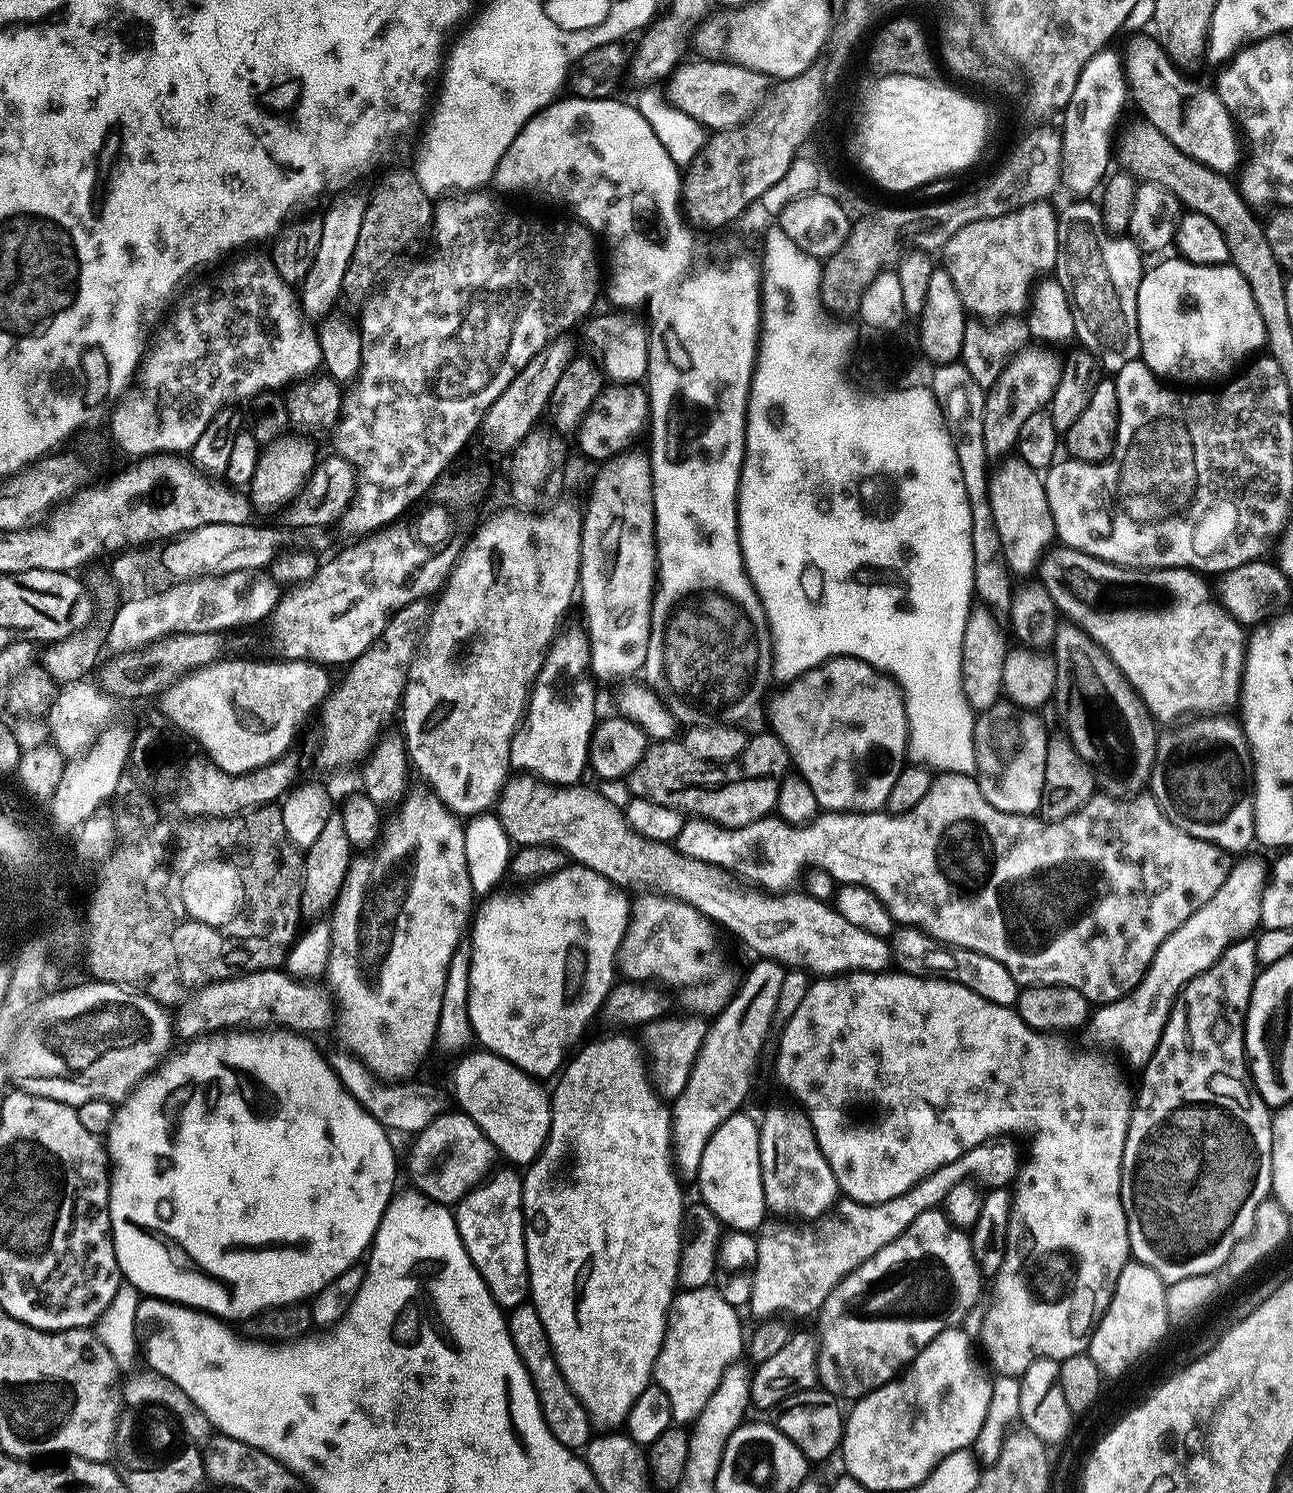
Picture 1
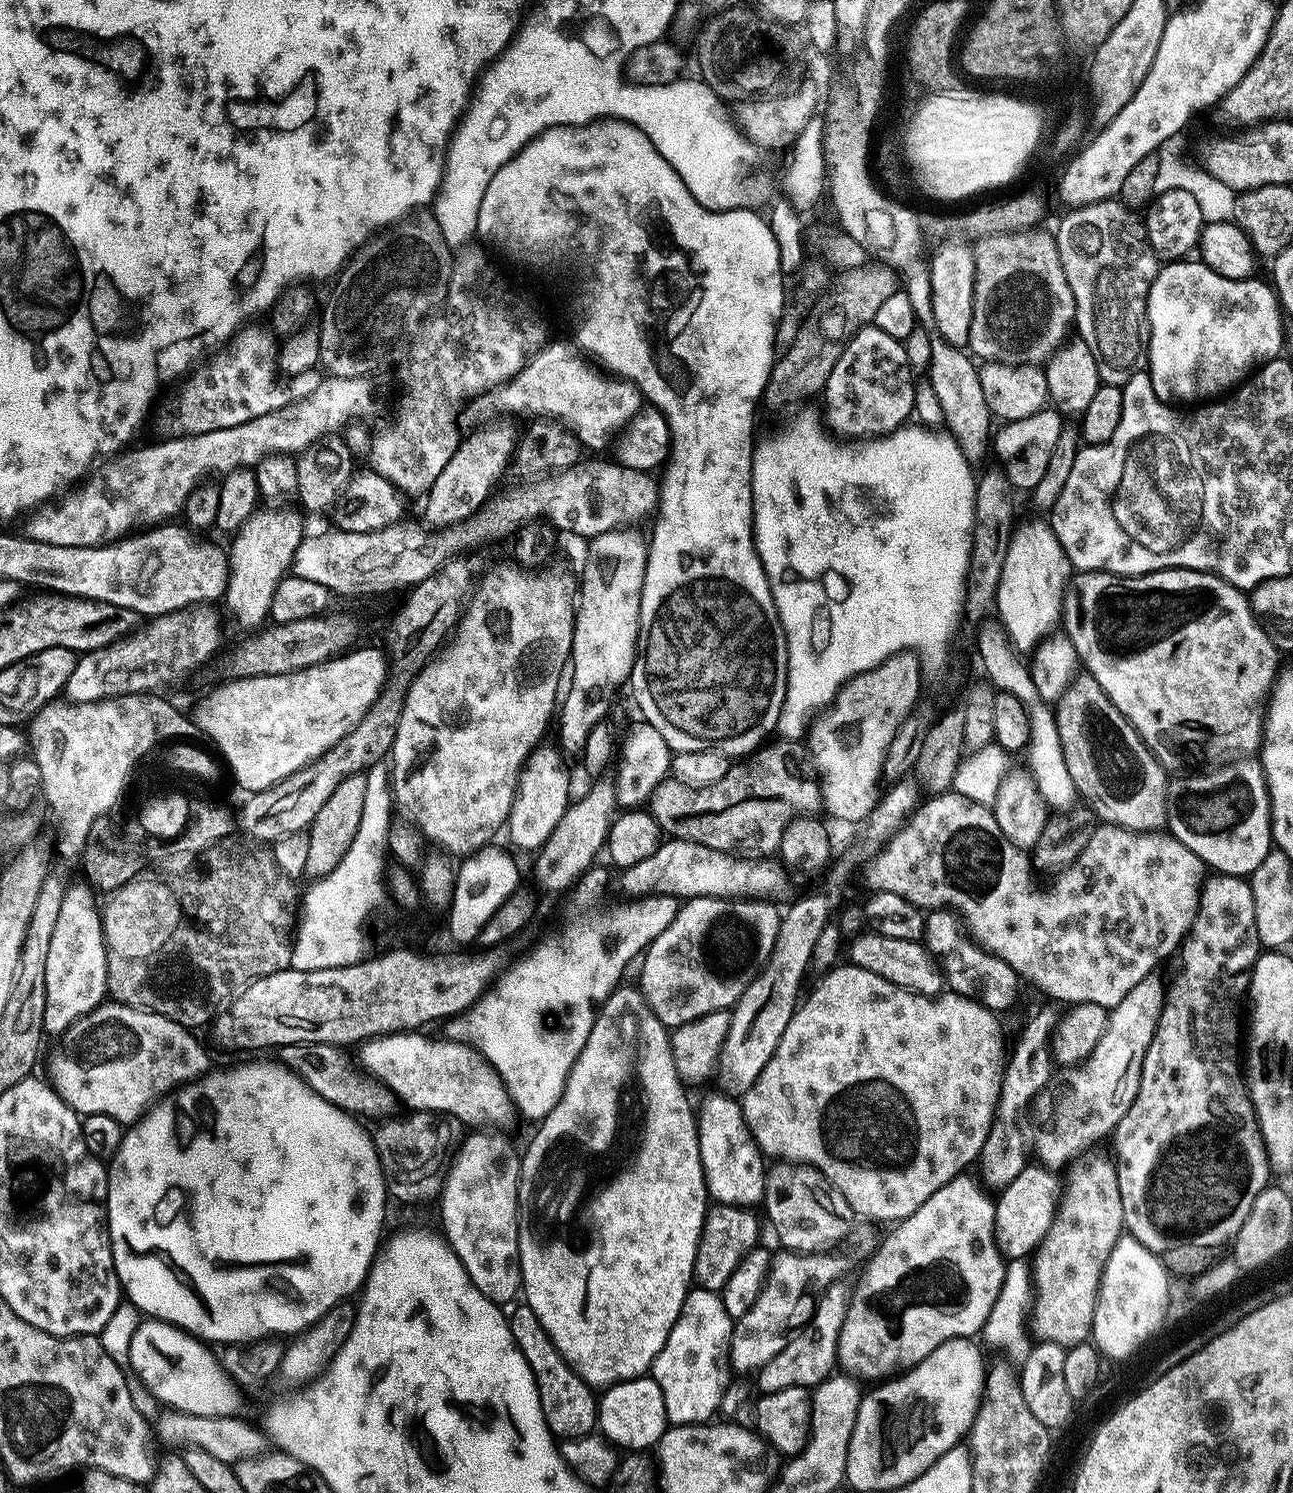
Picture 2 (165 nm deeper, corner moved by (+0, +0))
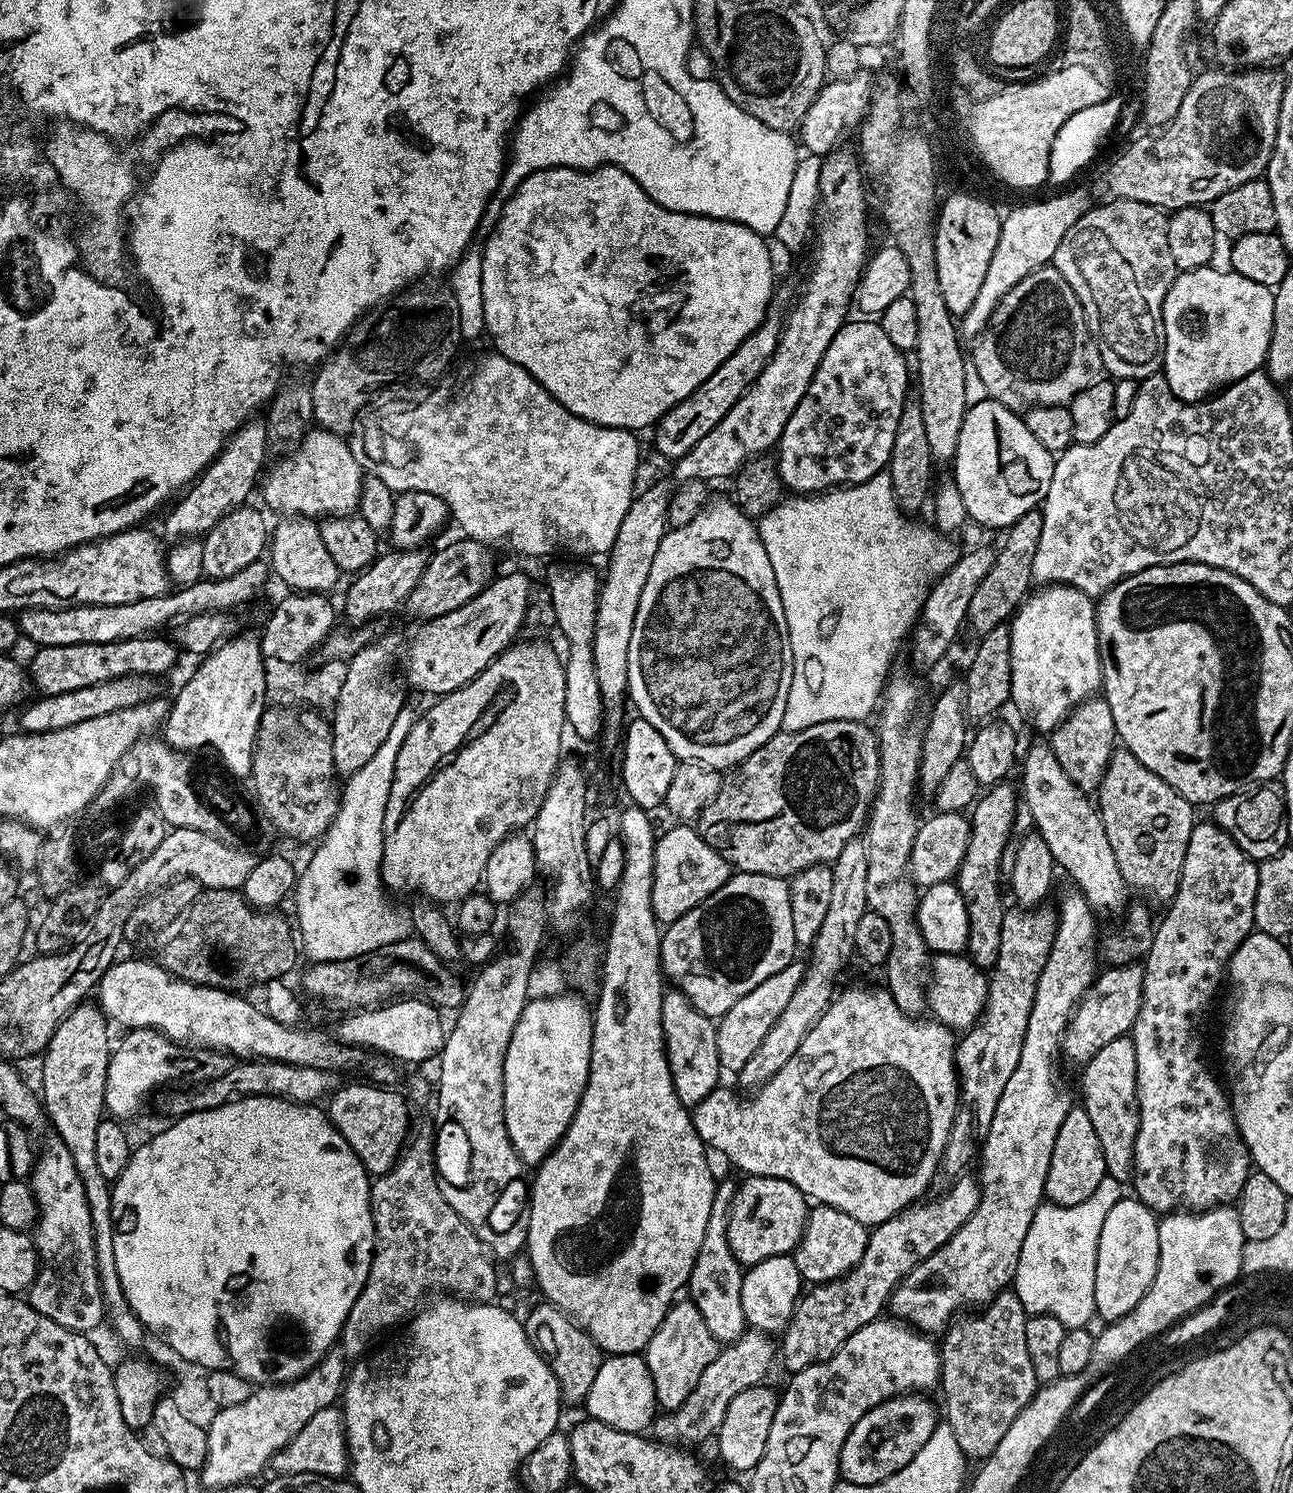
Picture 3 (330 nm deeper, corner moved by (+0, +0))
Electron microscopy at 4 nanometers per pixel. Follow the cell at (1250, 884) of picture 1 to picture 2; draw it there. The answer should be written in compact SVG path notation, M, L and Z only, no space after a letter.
M1152 973L1141 982L1131 988L1128 995L1123 996L1122 1002L1111 1009L1108 1018L1107 1030L1099 1039L1098 1046L1094 1048L1085 1063L1077 1069L1065 1067L1063 1072L1069 1078L1066 1087L1052 1106L1052 1117L1050 1119L1049 1134L1045 1137L1046 1148L1038 1152L1039 1163L1053 1170L1060 1170L1074 1159L1080 1152L1092 1147L1100 1140L1104 1141L1115 1131L1127 1110L1132 1105L1140 1085L1142 1066L1145 1062L1146 1051L1156 1033L1157 1022L1160 1020L1160 1012L1164 1008L1164 997L1166 995L1163 985L1160 986L1159 975Z

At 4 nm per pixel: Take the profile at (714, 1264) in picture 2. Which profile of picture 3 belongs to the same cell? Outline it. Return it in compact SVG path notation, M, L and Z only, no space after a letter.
M748 1176L744 1178L740 1188L738 1184L738 1187L733 1191L732 1204L728 1208L726 1238L734 1258L741 1266L751 1266L766 1258L795 1253L797 1244L804 1237L804 1225L808 1222L809 1211L809 1201L804 1193L798 1190L798 1186L794 1186L782 1178L770 1178L769 1176Z

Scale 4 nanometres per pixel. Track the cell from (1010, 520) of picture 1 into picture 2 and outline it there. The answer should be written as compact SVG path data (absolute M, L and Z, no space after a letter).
M1040 520L1024 524L1013 531L1008 541L1006 562L996 595L996 612L999 623L1008 632L1013 648L1028 654L1037 648L1045 637L1057 631L1060 611L1064 608L1064 591L1074 569L1066 550L1058 542L1051 527Z

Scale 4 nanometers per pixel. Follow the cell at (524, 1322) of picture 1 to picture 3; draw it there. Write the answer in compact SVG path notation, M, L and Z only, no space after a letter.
M547 1302L539 1303L529 1310L528 1317L523 1317L526 1338L532 1343L536 1353L550 1366L560 1387L561 1401L565 1405L583 1405L602 1361L600 1347L563 1310Z

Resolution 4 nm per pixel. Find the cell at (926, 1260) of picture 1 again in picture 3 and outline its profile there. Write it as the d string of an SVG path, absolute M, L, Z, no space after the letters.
M1079 891L1072 893L1058 905L1057 932L1045 968L1037 982L1037 993L1034 994L1033 1009L1026 1029L1025 1041L1022 1044L1022 1054L1014 1074L1003 1087L1002 1096L995 1107L994 1118L991 1119L989 1133L983 1147L979 1151L978 1179L980 1181L980 1201L978 1210L970 1214L966 1226L946 1242L930 1258L923 1260L906 1278L900 1280L900 1285L892 1292L887 1307L892 1308L891 1315L901 1322L907 1322L911 1327L924 1334L943 1333L953 1323L957 1314L965 1310L976 1310L981 1306L991 1304L999 1292L1005 1291L1013 1283L1015 1268L1018 1266L1019 1251L1022 1250L1023 1239L1030 1229L1031 1220L1045 1199L1044 1187L1046 1174L1050 1166L1050 1158L1054 1154L1054 1142L1058 1138L1058 1130L1066 1118L1066 1114L1074 1106L1066 1093L1060 1089L1056 1081L1056 1058L1061 1055L1061 1036L1067 1030L1070 1019L1077 1005L1084 998L1089 987L1098 975L1096 956L1098 960L1098 940L1096 944L1096 920L1093 908L1088 899Z

